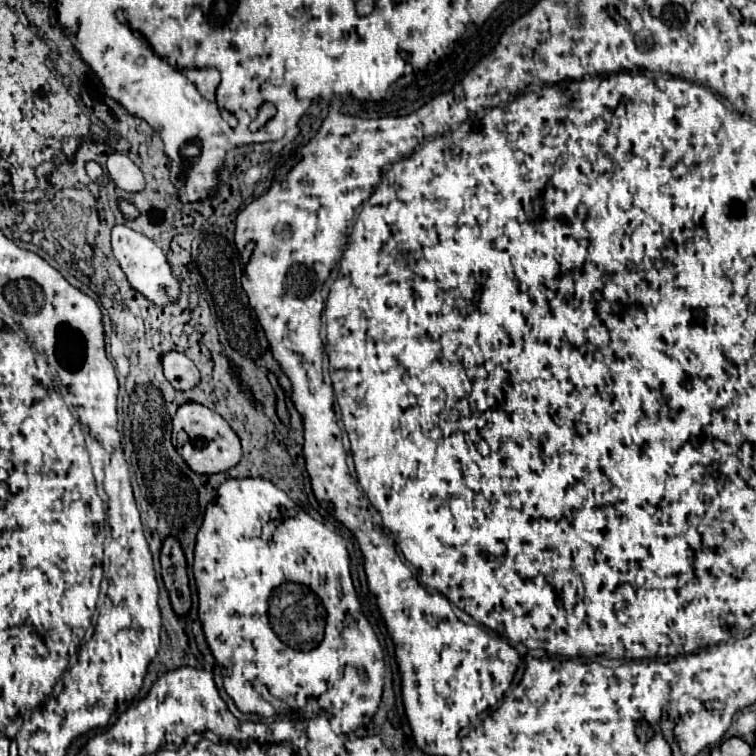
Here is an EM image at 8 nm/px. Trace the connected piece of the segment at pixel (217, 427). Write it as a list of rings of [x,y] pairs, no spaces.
[[[183,403],[177,409],[177,415],[173,417],[173,435],[177,435],[181,429],[189,433],[189,443],[183,447],[177,447],[177,451],[195,473],[211,475],[211,473],[227,471],[239,463],[241,459],[239,437],[229,427],[229,423],[219,413],[211,411],[209,407],[201,403]]]

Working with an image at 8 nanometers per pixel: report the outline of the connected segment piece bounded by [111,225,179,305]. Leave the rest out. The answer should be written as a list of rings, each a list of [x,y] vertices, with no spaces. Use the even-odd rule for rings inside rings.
[[[115,225],[111,231],[111,245],[113,245],[113,255],[115,255],[117,263],[125,271],[125,275],[135,291],[145,295],[155,305],[163,305],[163,303],[175,301],[179,297],[179,281],[175,279],[165,253],[149,237],[137,233],[137,231],[131,231],[127,225]]]

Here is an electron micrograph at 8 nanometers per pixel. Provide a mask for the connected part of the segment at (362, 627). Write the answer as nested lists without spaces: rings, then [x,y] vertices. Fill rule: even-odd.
[[[227,479],[217,489],[217,497],[205,511],[195,543],[192,570],[199,593],[199,619],[213,657],[221,667],[225,691],[239,711],[261,717],[291,713],[295,709],[309,713],[323,711],[335,723],[339,719],[341,733],[351,733],[367,725],[381,703],[385,677],[383,651],[357,601],[345,539],[309,517],[301,507],[287,501],[287,497],[285,491],[265,479]],[[287,581],[307,585],[327,611],[325,637],[311,651],[291,649],[275,635],[269,623],[269,597],[275,587]],[[259,683],[265,685],[267,693],[259,693]]]

